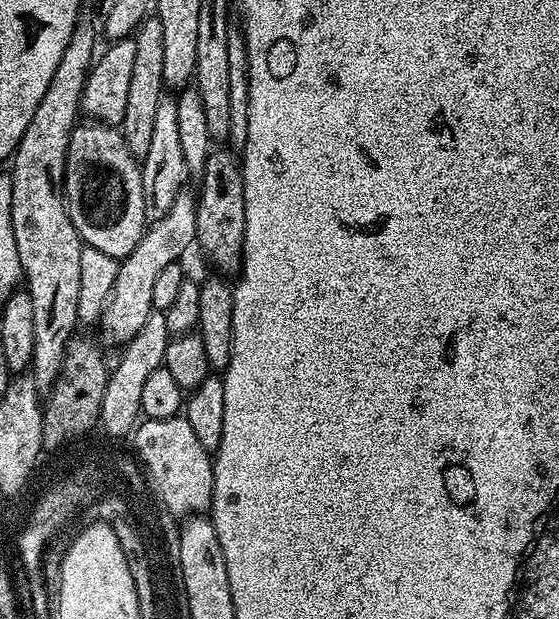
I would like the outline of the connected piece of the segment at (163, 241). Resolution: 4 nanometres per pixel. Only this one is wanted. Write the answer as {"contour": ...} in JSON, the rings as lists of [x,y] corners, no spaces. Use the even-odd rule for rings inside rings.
{"contour":[[[183,190],[176,194],[172,206],[168,207],[167,213],[156,221],[153,221],[142,233],[140,242],[132,254],[118,266],[118,274],[115,286],[103,306],[100,327],[102,336],[110,344],[125,345],[136,334],[144,322],[148,321],[152,306],[152,285],[156,283],[156,277],[164,266],[175,263],[191,247],[195,247],[198,235],[196,234],[196,210],[198,202],[193,191]]]}

